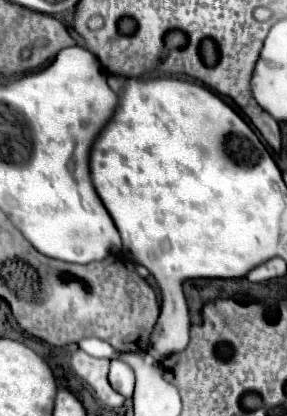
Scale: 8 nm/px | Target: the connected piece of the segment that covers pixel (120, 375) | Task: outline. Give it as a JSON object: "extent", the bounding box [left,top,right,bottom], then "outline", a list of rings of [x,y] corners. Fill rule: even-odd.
{"extent":[108,360,134,398],"outline":[[[112,360],[108,378],[110,378],[112,388],[116,388],[116,392],[120,392],[124,398],[132,398],[134,372],[132,372],[132,368],[128,364],[124,364],[122,360]]]}

